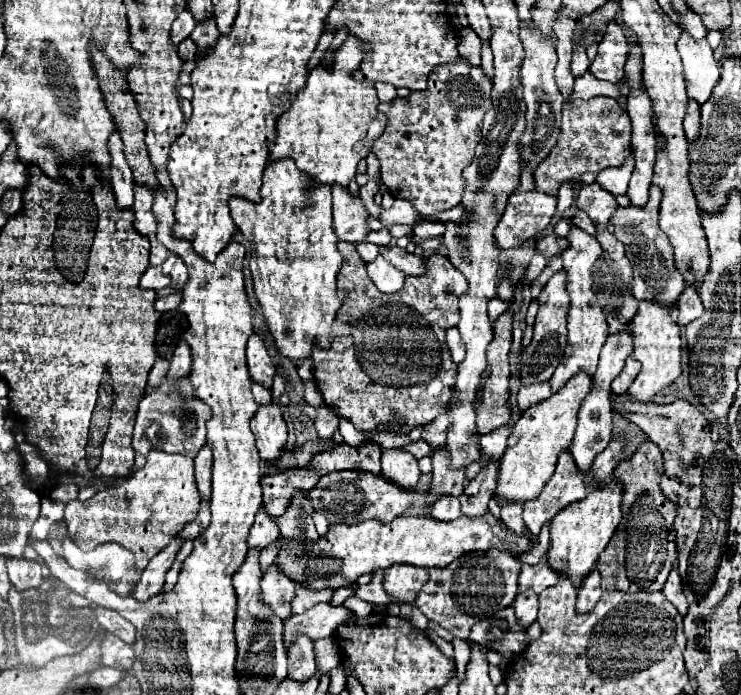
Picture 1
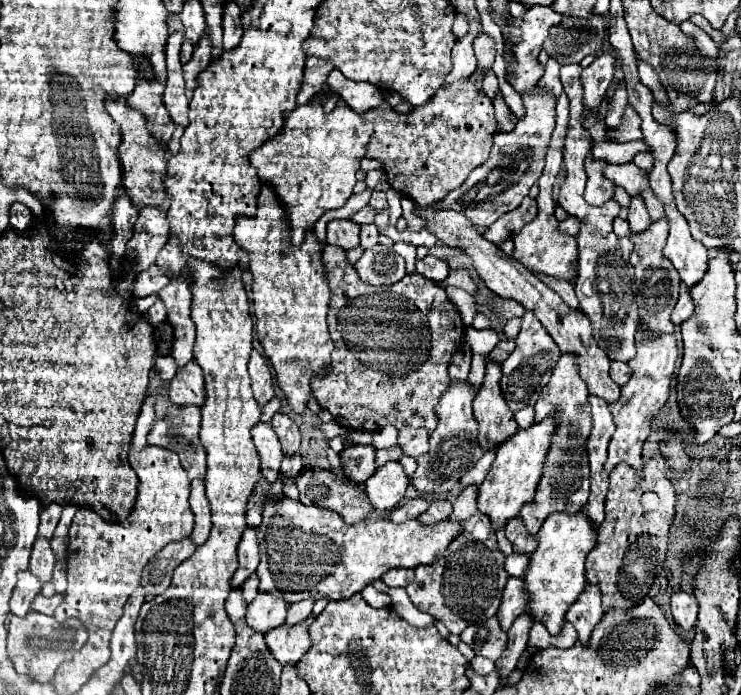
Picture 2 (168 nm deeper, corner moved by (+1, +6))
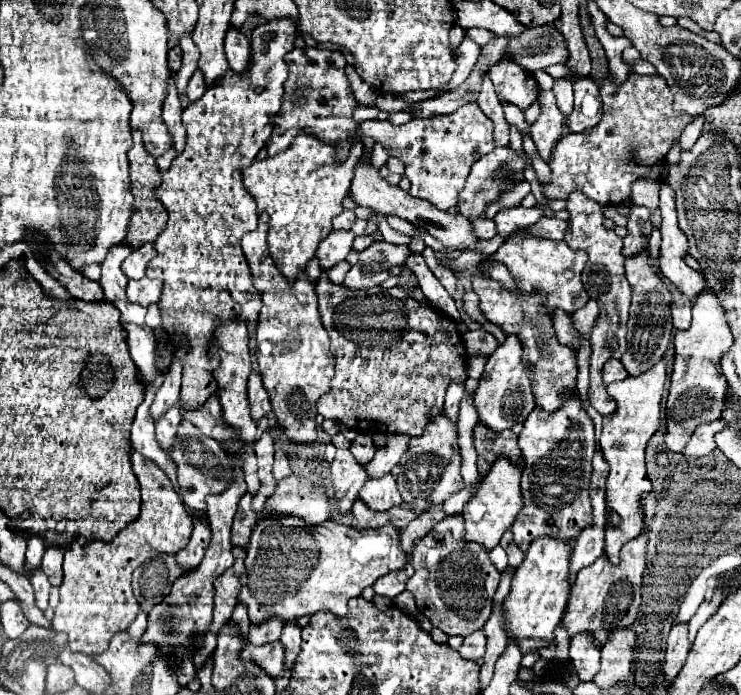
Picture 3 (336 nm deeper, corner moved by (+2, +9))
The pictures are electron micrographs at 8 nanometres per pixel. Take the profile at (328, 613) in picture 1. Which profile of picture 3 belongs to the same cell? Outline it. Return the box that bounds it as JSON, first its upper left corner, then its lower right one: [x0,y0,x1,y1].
[242,641,286,677]

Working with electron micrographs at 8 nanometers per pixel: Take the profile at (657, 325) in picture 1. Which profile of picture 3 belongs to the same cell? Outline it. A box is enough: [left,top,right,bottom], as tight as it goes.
[600,357,666,563]

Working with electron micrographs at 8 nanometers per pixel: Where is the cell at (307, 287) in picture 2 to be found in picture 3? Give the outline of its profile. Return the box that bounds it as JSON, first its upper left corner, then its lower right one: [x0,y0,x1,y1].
[240,215,334,441]

